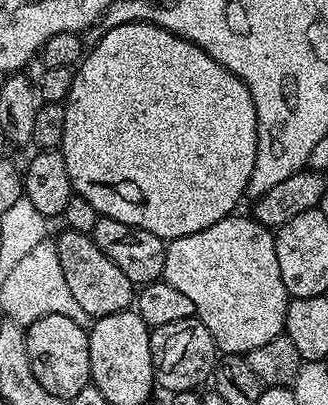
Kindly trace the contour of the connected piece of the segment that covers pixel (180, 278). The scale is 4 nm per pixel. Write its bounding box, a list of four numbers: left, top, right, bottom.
[163,216,290,355]

